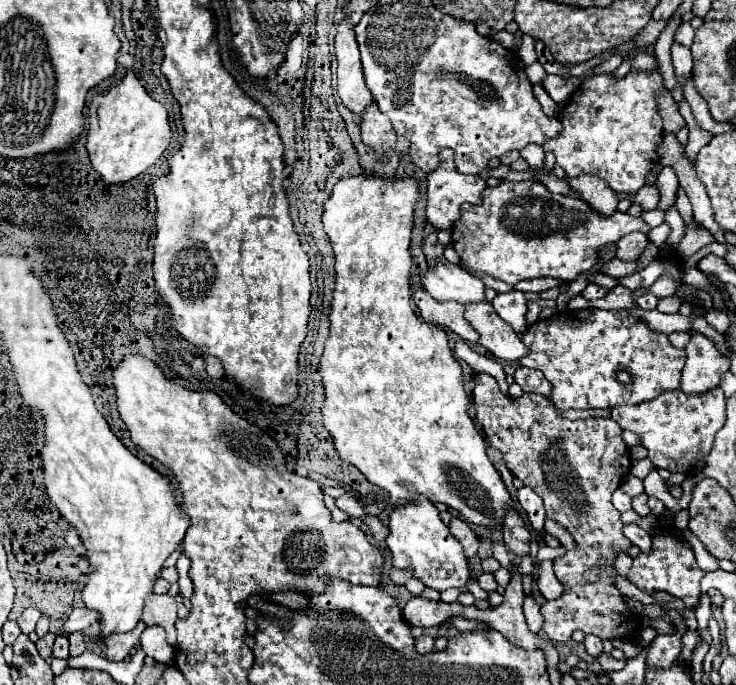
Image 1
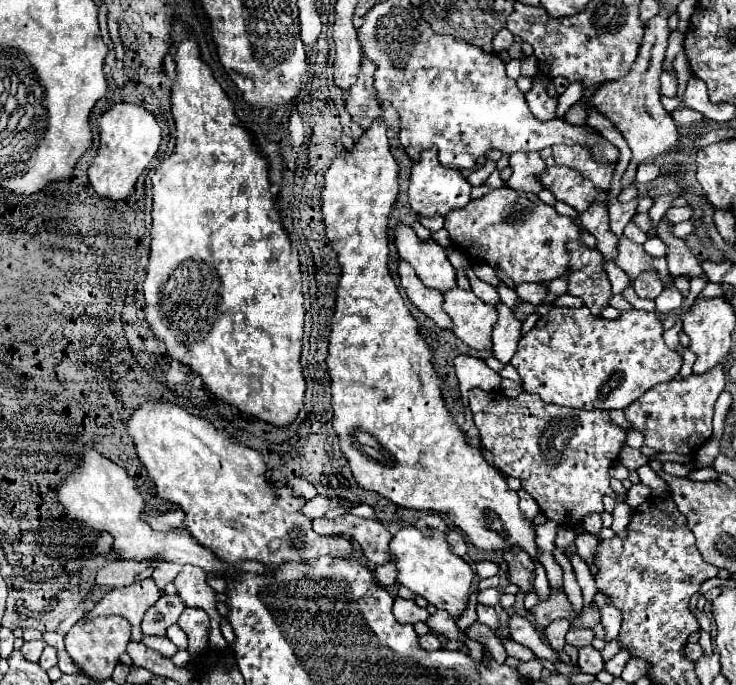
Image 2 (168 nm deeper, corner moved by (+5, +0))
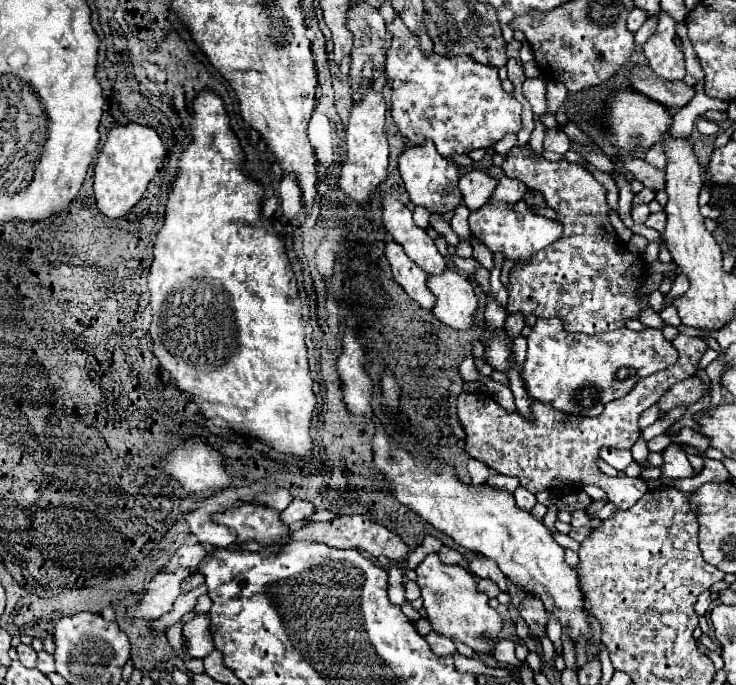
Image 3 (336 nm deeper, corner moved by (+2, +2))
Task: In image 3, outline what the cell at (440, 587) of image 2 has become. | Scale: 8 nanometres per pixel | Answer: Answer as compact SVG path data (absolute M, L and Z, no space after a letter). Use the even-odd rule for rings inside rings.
M436 553L428 555L416 567L416 575L416 583L422 591L424 609L428 613L432 629L448 639L470 645L478 655L490 655L498 641L504 621L500 613L488 605L488 595L476 591L474 577L460 565L442 565Z

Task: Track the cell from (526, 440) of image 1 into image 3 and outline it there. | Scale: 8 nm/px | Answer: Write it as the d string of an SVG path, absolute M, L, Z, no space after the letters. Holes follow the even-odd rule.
M678 335L672 343L676 349L680 349L680 357L676 365L670 369L652 373L650 377L638 381L634 389L612 403L606 405L604 413L600 417L570 417L566 413L558 413L556 409L550 409L550 405L532 401L532 413L534 421L524 421L518 413L506 413L490 393L478 391L478 393L468 393L464 391L458 397L456 413L458 419L466 431L464 439L464 451L482 463L486 463L490 469L516 477L524 489L530 493L538 493L544 489L552 489L556 479L566 481L568 485L578 489L580 483L594 483L600 489L606 491L608 501L614 503L618 509L630 509L646 491L648 485L644 479L636 477L608 477L600 473L596 461L598 461L598 451L606 447L614 449L630 449L636 439L640 437L638 429L638 419L644 409L650 405L658 403L658 399L670 389L670 385L688 379L690 375L696 373L698 361L702 359L704 351L708 349L706 341L700 337L686 337Z

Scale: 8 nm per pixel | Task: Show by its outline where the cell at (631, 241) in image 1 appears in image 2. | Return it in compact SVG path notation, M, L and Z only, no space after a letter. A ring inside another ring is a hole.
M629 223L629 225L625 227L623 237L631 239L631 241L635 241L635 243L639 243L639 245L643 245L643 243L647 241L647 235L645 235L645 233L643 233L639 227L635 227L635 223Z

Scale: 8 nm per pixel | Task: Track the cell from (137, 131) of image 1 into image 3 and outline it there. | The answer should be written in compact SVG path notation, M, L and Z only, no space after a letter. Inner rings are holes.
M136 123L114 127L108 133L108 139L94 165L94 199L98 211L108 219L124 217L142 199L148 183L156 177L156 171L164 157L166 149L156 129Z

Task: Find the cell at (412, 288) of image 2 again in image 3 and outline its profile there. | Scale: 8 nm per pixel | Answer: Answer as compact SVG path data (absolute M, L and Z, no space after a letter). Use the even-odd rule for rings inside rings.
M386 239L386 249L384 255L390 263L392 275L394 279L402 285L402 289L424 309L432 309L434 307L434 297L430 293L430 289L426 289L426 271L422 271L406 253L404 249L392 239Z

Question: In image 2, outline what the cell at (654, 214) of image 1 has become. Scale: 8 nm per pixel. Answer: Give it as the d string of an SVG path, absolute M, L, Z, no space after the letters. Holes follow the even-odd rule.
M671 207L665 211L665 219L669 223L679 223L679 221L687 221L689 217L693 215L693 209L691 207Z

